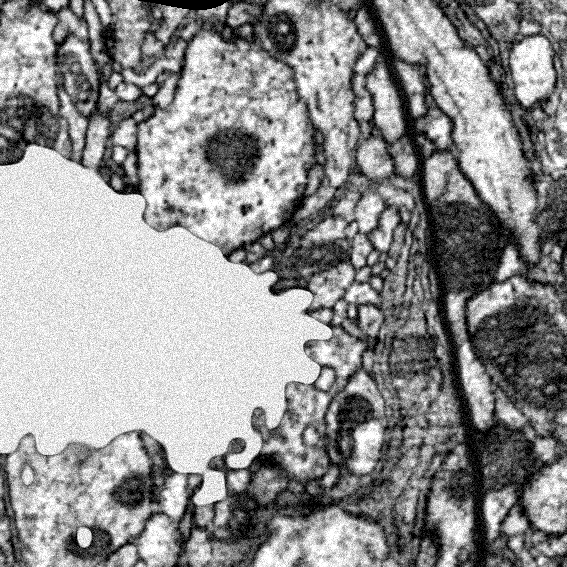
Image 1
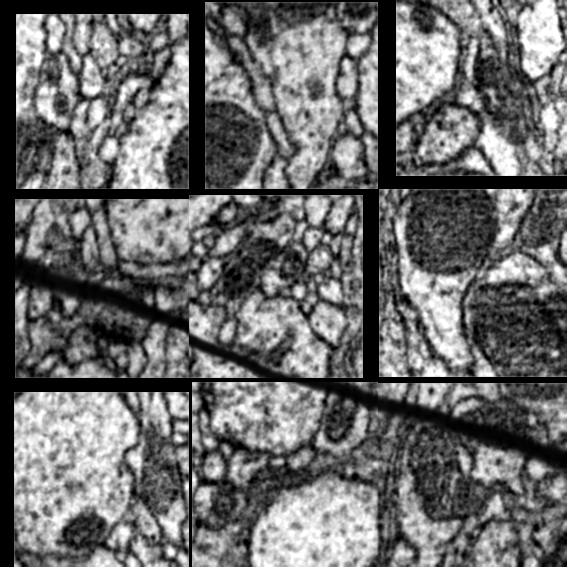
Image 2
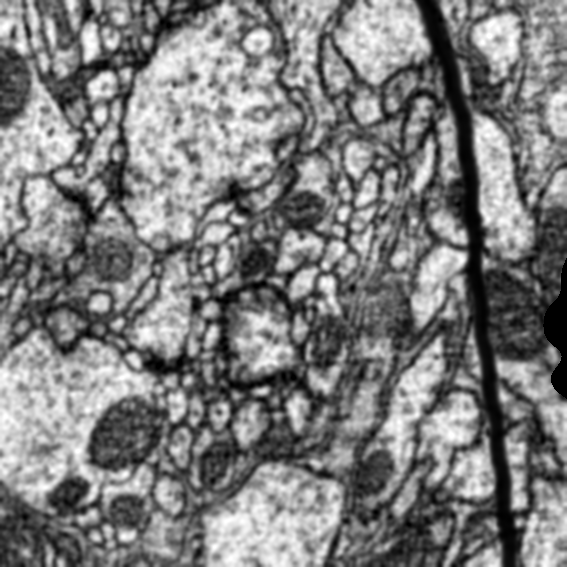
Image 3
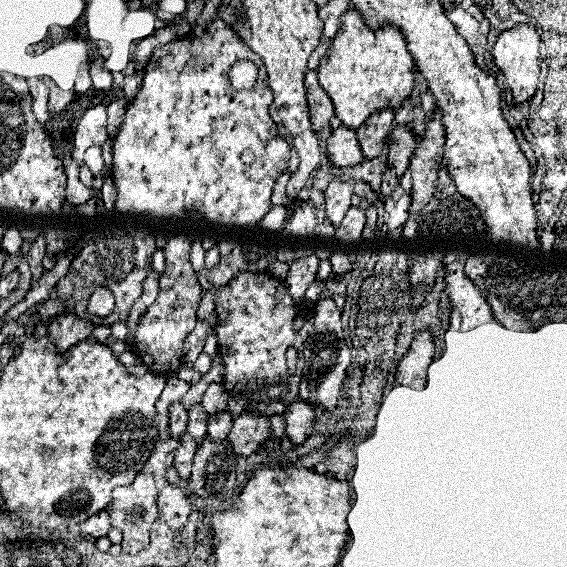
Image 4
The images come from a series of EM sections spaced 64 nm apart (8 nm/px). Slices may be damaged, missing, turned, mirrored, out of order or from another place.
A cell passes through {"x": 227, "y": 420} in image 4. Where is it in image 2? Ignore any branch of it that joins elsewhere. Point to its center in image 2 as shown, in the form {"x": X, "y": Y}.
{"x": 214, "y": 467}

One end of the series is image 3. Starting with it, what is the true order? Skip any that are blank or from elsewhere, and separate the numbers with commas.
3, 4, 1, 2

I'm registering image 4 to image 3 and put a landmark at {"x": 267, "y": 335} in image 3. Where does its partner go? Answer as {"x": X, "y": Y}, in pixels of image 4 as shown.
{"x": 266, "y": 332}

